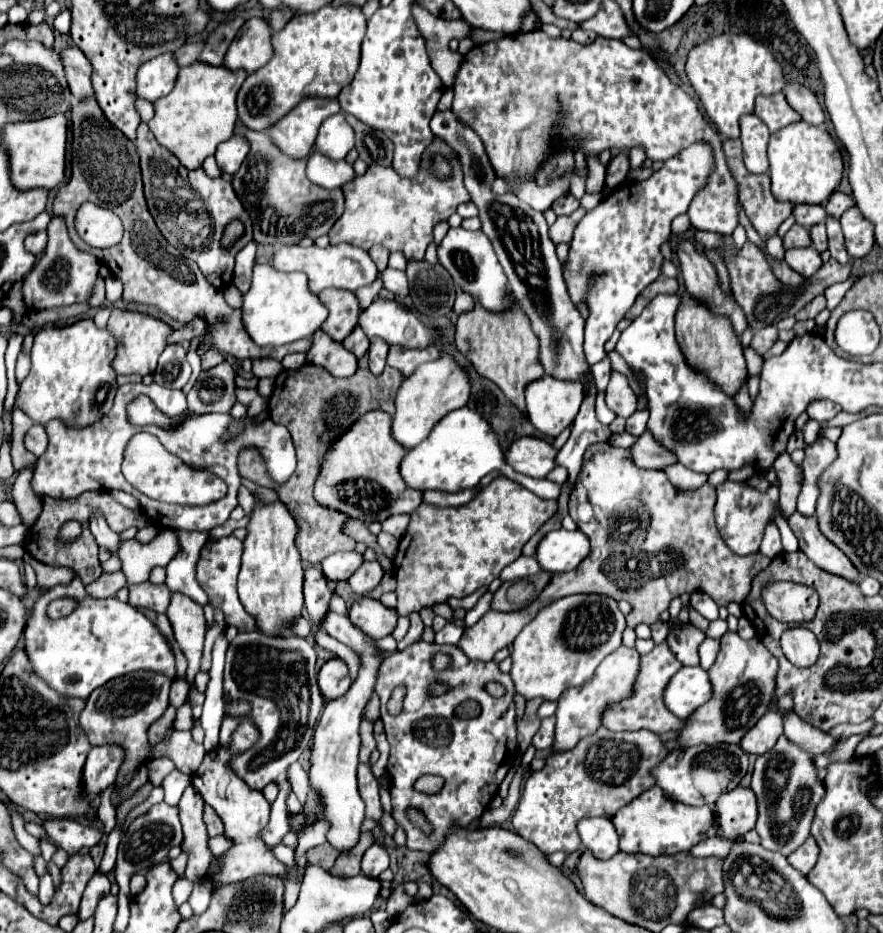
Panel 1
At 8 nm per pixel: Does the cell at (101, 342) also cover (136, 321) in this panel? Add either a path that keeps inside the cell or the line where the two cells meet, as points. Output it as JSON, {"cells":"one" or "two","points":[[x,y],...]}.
{"cells":"two","points":[[107,328],[112,332],[112,337],[115,337],[115,340],[117,341],[116,358],[113,360],[112,365],[118,375]]}

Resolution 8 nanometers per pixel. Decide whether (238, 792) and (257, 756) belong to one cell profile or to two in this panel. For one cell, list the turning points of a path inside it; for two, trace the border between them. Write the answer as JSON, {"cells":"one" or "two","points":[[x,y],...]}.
{"cells":"two","points":[[230,766],[230,769],[235,771],[236,777],[242,778],[242,781],[245,784],[247,784],[249,788],[261,791]]}

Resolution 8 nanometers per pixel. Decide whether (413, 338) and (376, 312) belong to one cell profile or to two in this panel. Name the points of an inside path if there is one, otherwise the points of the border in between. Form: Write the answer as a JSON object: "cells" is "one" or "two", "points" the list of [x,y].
{"cells":"one","points":[[402,340],[387,319]]}

